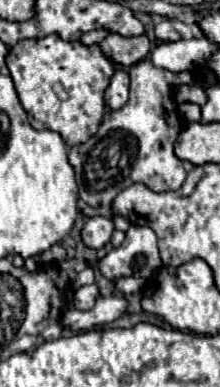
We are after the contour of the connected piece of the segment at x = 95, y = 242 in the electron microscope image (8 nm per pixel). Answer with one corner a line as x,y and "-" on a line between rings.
90,217
82,229
82,239
88,247
92,249
102,249
114,231
114,223
112,219
106,217

